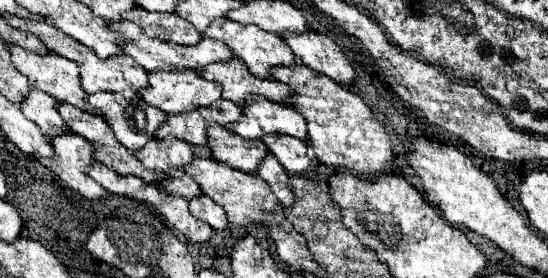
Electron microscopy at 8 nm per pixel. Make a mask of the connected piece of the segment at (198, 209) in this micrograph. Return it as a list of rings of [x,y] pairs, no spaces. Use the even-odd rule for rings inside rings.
[[[198,196],[198,200],[188,200],[190,204],[190,212],[196,216],[196,218],[204,218],[214,230],[220,230],[220,228],[226,228],[228,226],[228,220],[226,220],[226,214],[222,210],[222,206],[218,206],[212,198],[208,196]]]

